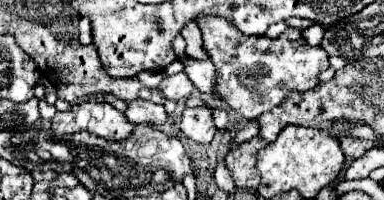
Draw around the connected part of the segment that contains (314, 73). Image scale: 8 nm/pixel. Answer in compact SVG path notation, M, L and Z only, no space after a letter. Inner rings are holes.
M200 17L198 27L202 29L204 49L218 73L218 95L244 119L256 119L258 115L272 111L290 91L314 89L314 85L318 85L318 73L330 67L328 55L322 49L308 45L302 33L292 27L276 39L246 37L222 17ZM240 87L248 87L252 93L250 99L242 97L242 105Z

